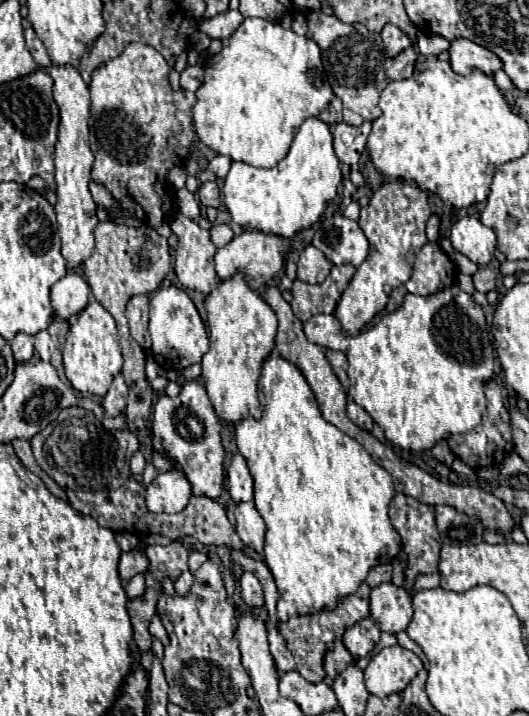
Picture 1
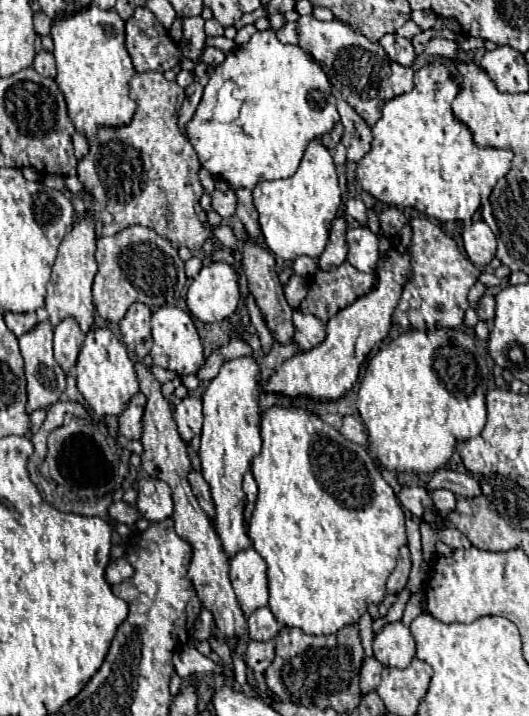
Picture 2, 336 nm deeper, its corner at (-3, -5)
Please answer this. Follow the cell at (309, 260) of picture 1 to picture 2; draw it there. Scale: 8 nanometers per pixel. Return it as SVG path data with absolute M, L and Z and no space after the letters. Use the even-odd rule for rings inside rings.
M336 218L332 224L332 230L330 230L328 244L326 244L322 256L318 258L320 268L326 268L326 270L338 268L338 264L342 264L346 260L346 252L348 252L346 230L348 230L346 218Z

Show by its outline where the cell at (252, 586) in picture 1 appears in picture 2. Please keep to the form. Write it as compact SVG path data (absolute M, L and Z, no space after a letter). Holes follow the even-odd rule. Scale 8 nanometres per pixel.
M258 608L248 618L248 628L250 628L250 638L252 640L262 640L262 642L272 640L280 630L276 618L270 612L270 608Z

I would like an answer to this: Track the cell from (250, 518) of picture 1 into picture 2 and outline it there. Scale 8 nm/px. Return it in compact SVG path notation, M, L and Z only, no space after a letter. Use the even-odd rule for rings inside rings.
M254 548L242 550L230 560L230 582L246 616L262 606L268 606L266 562Z

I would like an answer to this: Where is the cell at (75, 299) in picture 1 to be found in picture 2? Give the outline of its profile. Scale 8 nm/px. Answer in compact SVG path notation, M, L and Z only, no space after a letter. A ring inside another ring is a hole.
M66 318L54 328L54 356L64 372L70 372L76 366L82 342L84 336L74 320Z

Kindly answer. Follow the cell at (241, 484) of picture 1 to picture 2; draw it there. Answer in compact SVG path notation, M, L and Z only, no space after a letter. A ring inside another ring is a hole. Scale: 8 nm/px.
M246 472L246 474L244 474L244 492L246 492L246 496L248 496L248 502L250 502L250 504L252 504L252 502L256 502L258 486L256 486L256 482L254 482L252 472Z

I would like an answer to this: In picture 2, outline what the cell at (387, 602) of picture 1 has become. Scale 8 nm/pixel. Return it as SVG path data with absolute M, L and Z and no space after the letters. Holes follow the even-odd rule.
M392 622L374 638L374 658L386 668L406 668L416 656L416 644L402 622Z

